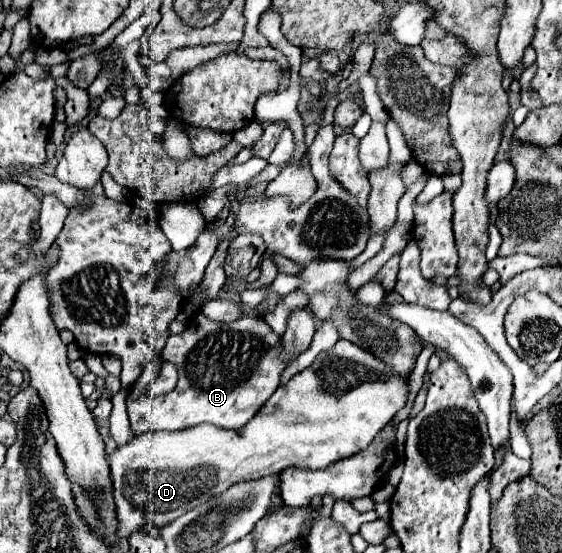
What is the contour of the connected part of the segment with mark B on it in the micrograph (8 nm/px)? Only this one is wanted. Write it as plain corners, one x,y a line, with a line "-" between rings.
197,313
183,333
171,335
167,339
161,351
161,361
171,361
179,369
181,379
175,391
163,397
148,397
146,388
157,379
159,361
149,361
143,369
143,375
131,386
127,397
127,415
131,421
131,429
135,431
135,435
141,435
145,431
181,431
201,423
211,423
223,429
239,429
249,419
253,419
253,415
265,405
265,401
279,387
279,377
281,371
285,369
285,363
279,359
279,355
281,355
281,337
273,335
271,327
261,317
249,315
233,323
217,323
209,321
203,313

